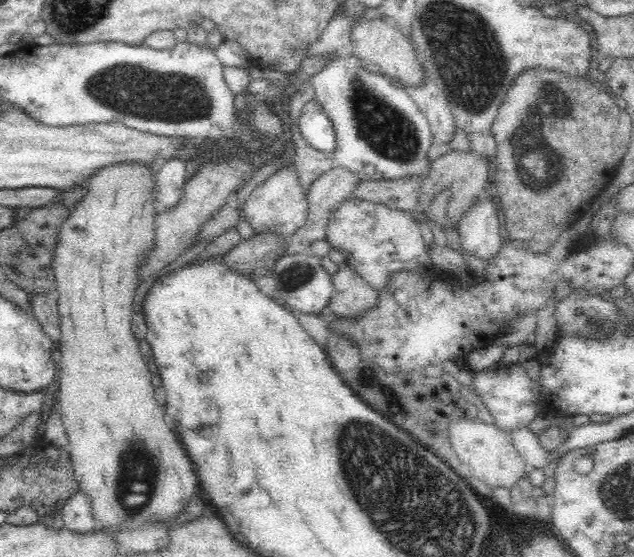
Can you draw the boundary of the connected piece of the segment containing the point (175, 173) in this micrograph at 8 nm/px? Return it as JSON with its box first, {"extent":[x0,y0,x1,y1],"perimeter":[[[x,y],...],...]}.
{"extent":[155,158,185,209],"perimeter":[[[169,158],[155,174],[157,209],[171,209],[179,202],[185,183],[185,162],[181,158]]]}

